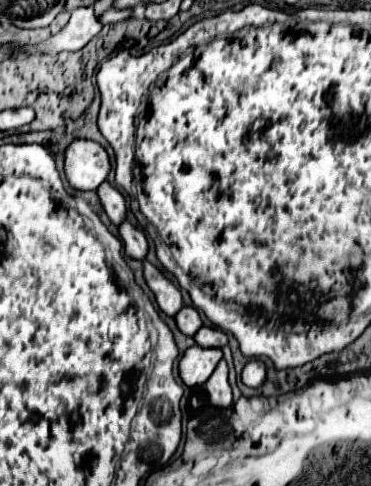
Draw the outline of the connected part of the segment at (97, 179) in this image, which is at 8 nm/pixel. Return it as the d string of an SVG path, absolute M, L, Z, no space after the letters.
M75 139L65 151L65 175L71 187L79 191L97 191L107 181L111 161L107 151L87 139Z

